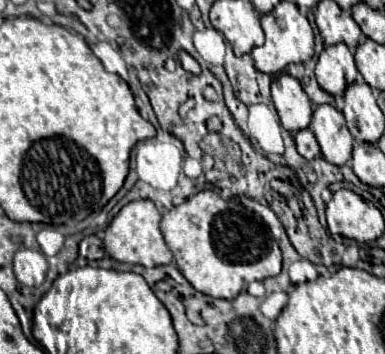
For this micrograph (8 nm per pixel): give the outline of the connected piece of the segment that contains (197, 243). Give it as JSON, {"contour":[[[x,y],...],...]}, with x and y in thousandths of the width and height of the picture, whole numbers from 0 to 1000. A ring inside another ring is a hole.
{"contour":[[[548,534],[517,540],[512,551],[491,556],[481,573],[434,596],[418,619],[418,653],[434,698],[444,703],[460,737],[460,760],[512,822],[543,839],[610,845],[652,794],[678,794],[730,771],[730,703],[694,653],[694,641],[673,641],[673,675],[668,675],[668,630],[636,607],[626,579],[605,568],[584,568],[564,540]]]}

